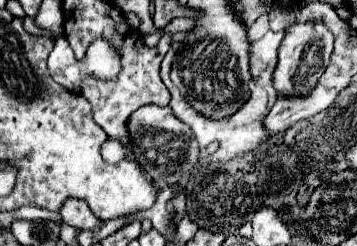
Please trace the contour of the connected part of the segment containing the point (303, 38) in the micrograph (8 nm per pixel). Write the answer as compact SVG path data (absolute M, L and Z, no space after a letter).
M322 21L294 23L286 29L278 49L278 67L274 71L274 87L280 95L306 95L318 83L334 49L334 35Z

